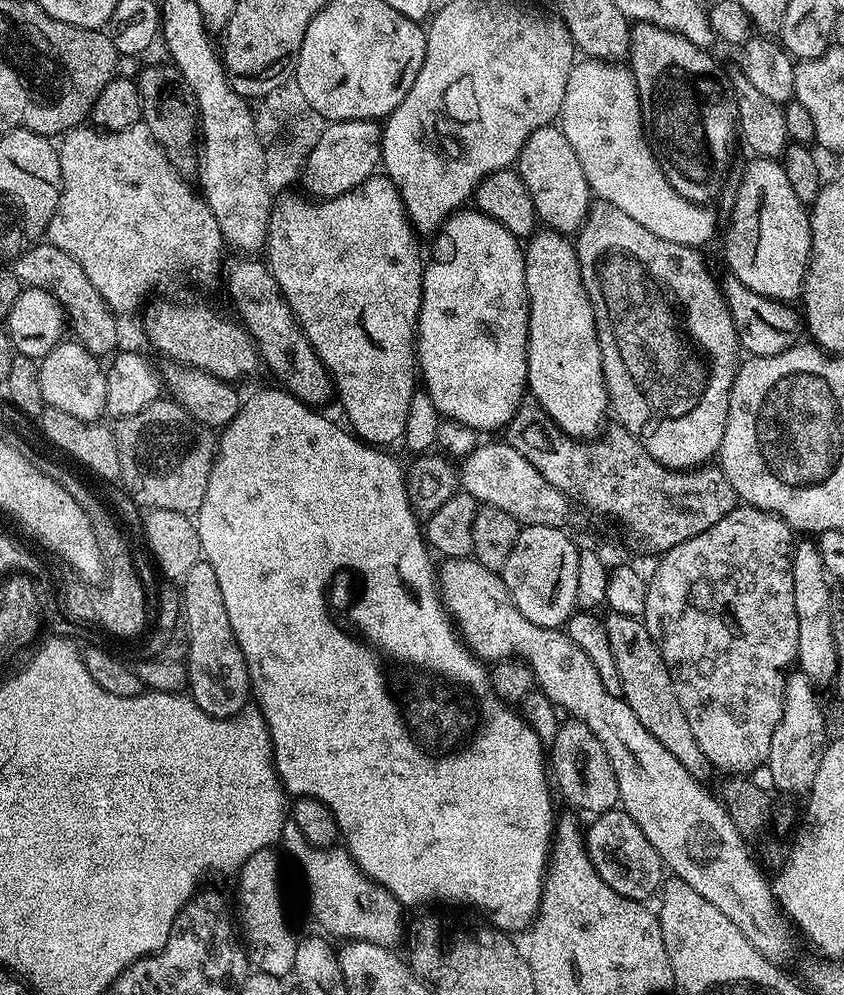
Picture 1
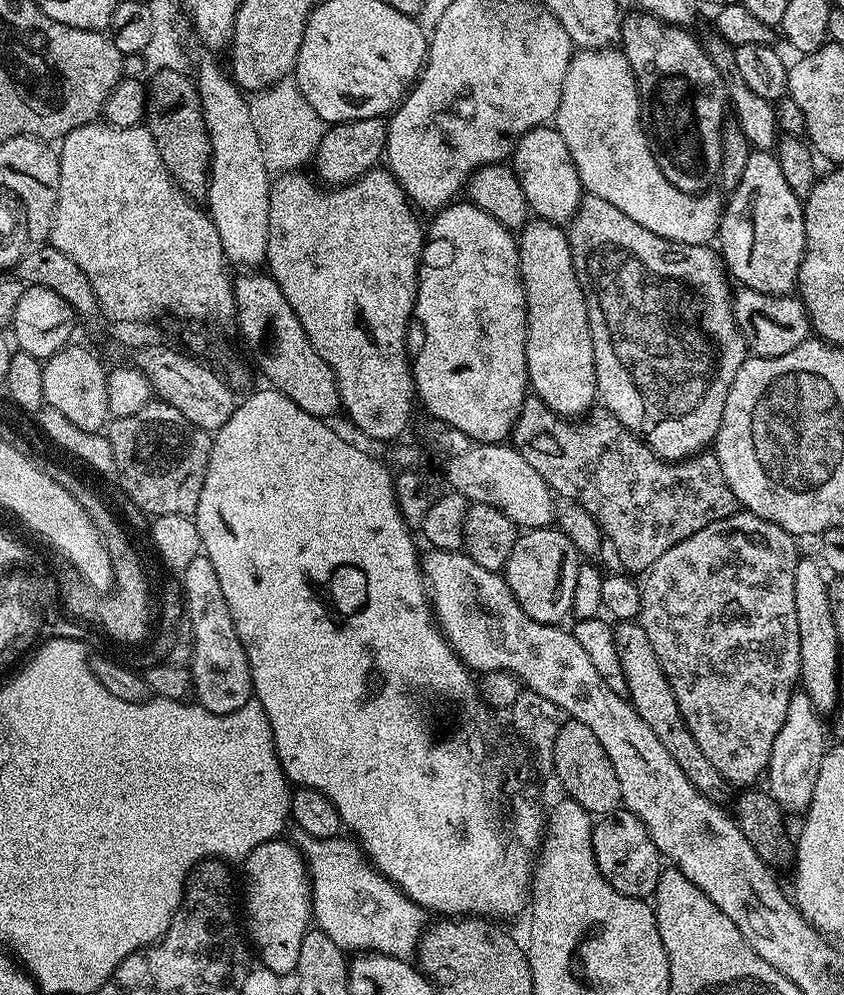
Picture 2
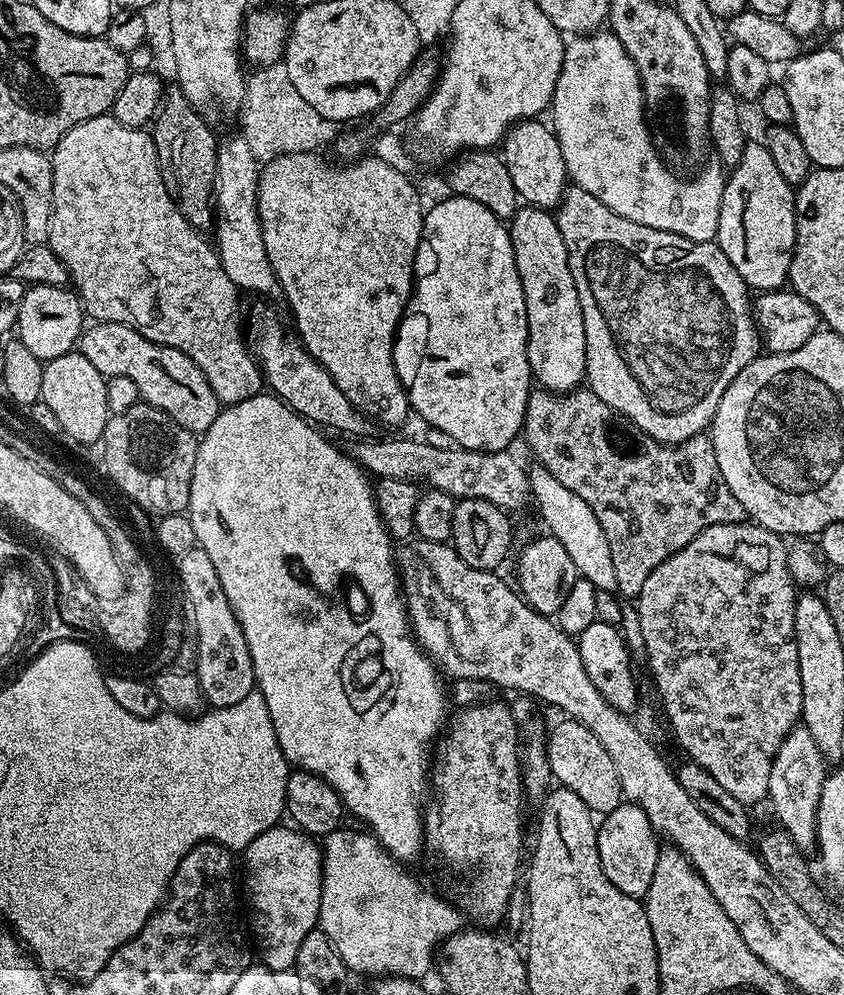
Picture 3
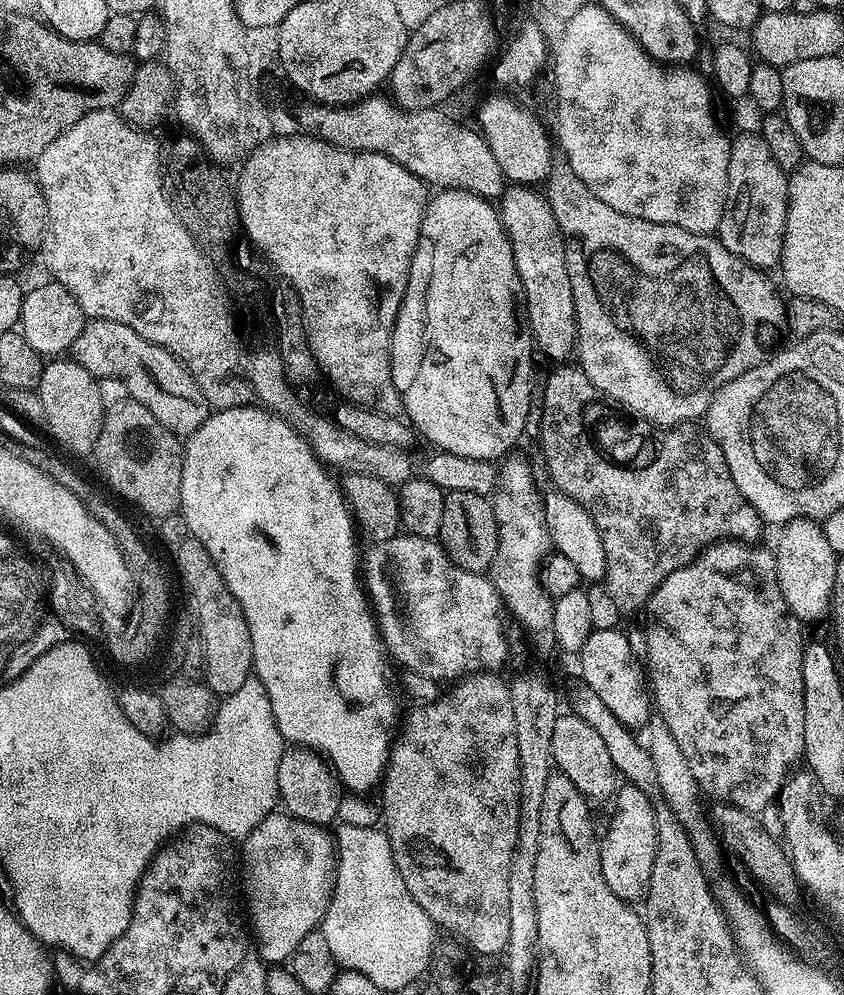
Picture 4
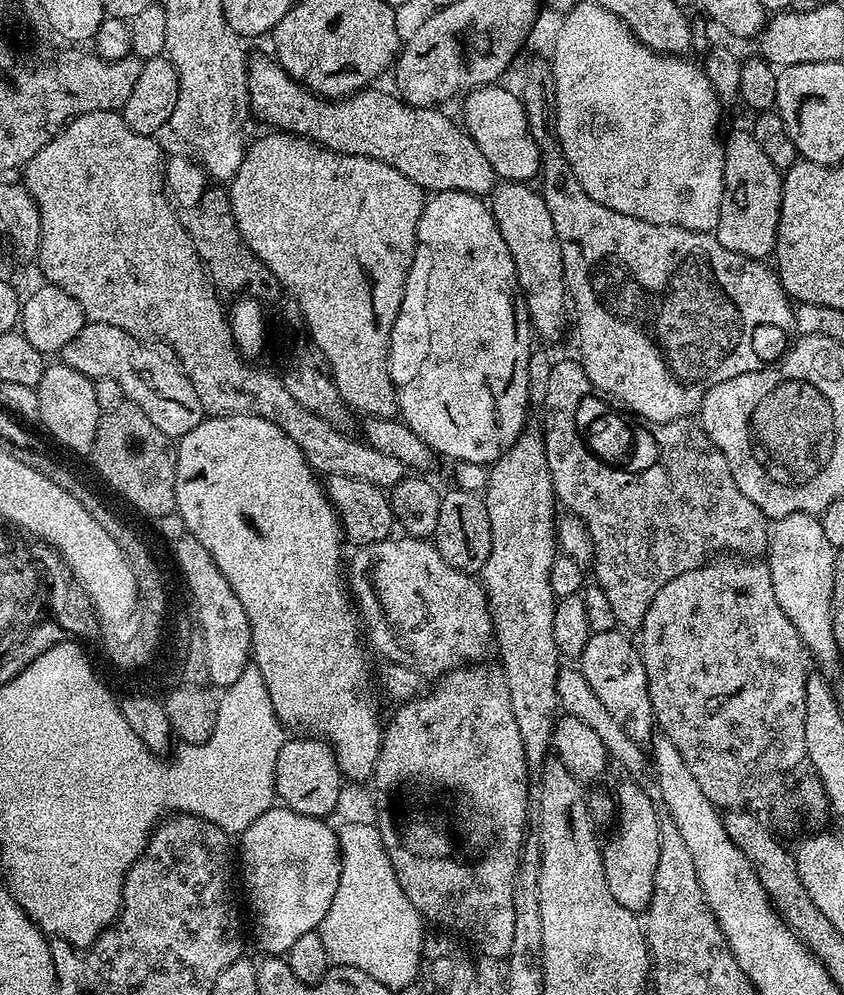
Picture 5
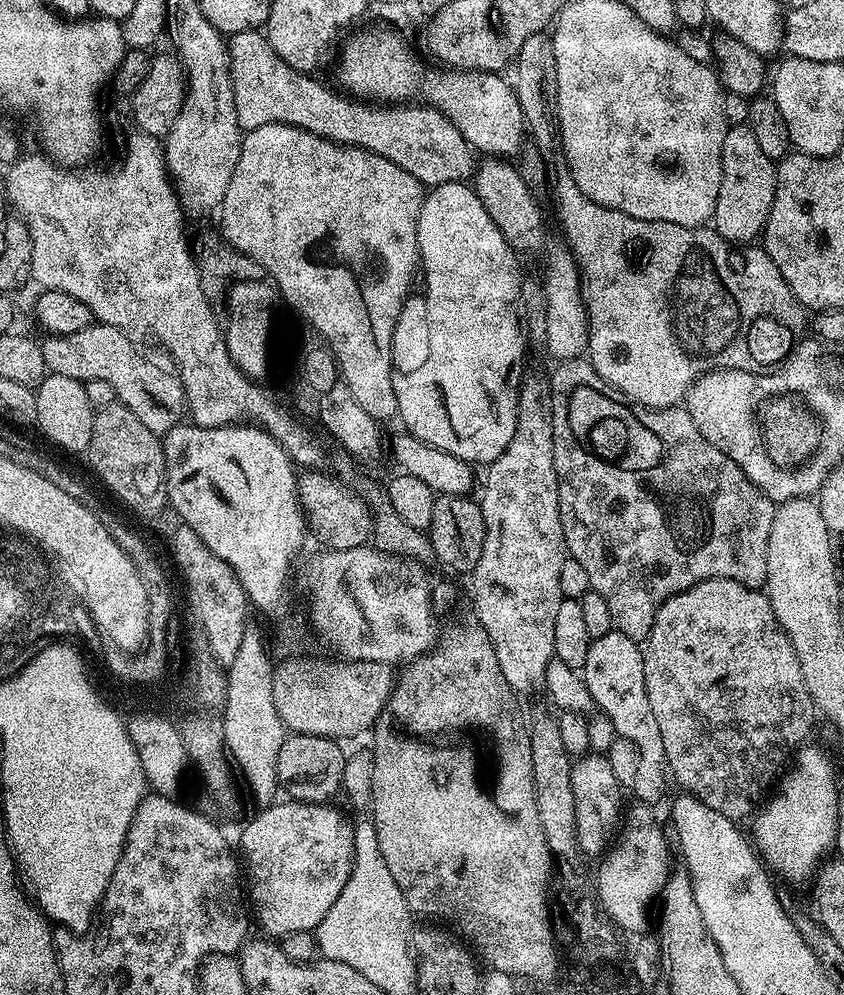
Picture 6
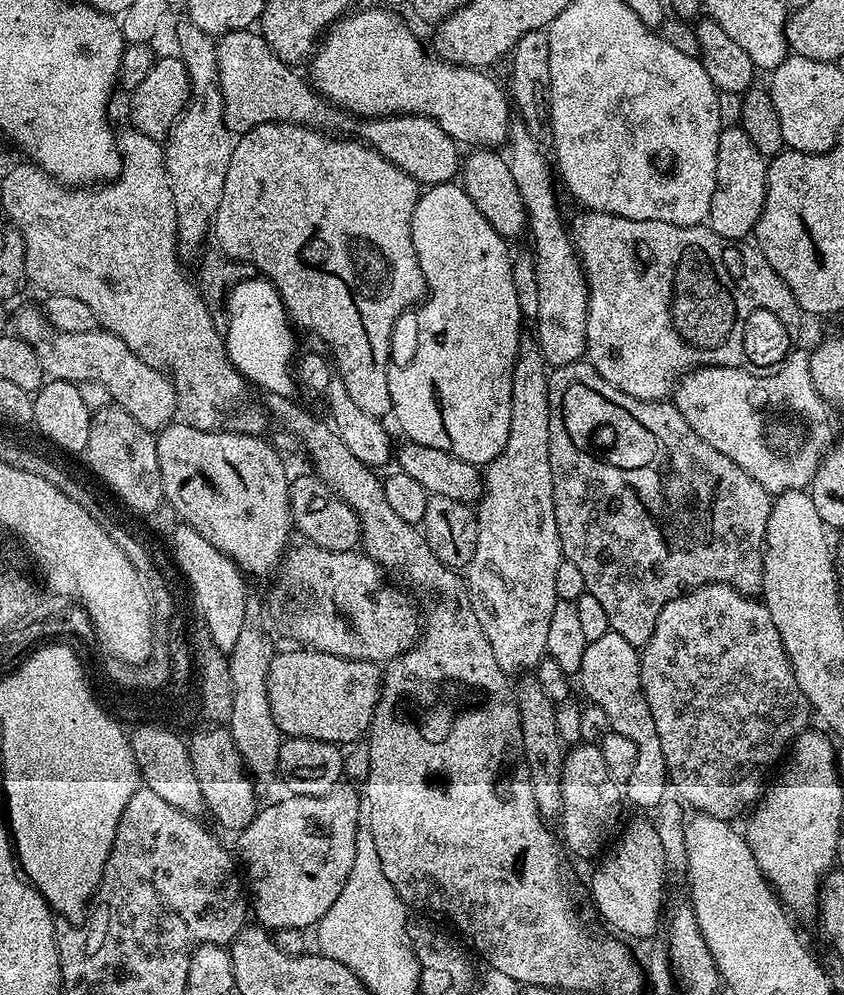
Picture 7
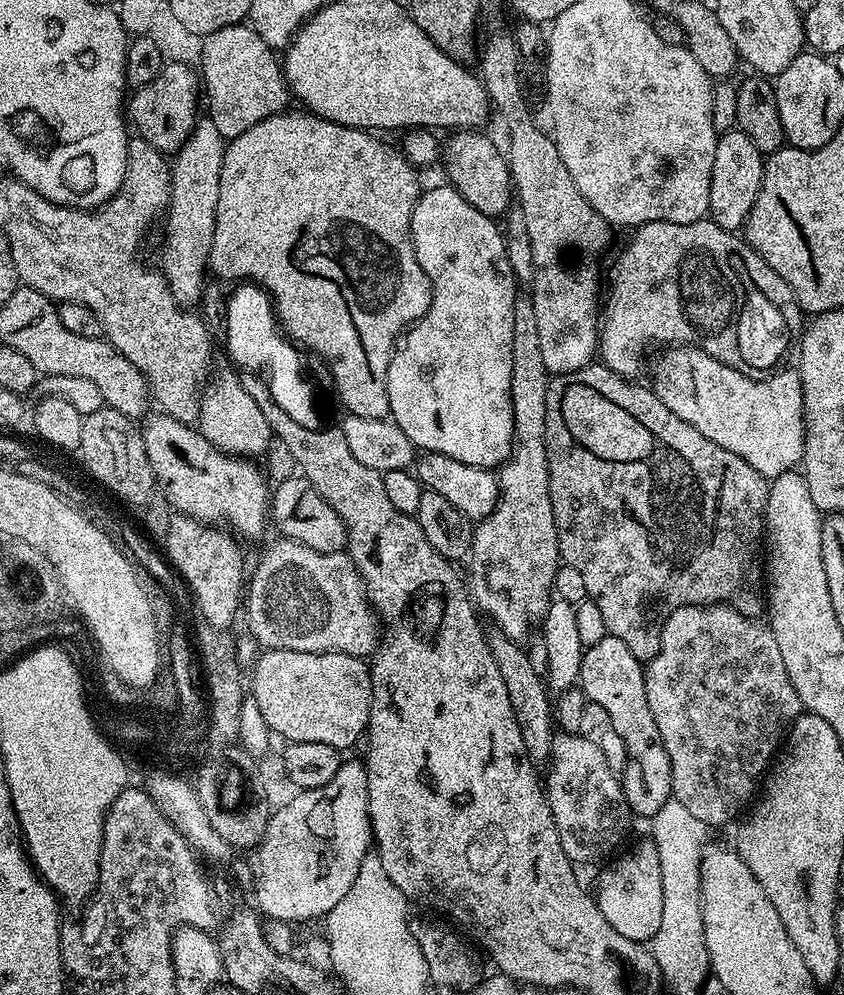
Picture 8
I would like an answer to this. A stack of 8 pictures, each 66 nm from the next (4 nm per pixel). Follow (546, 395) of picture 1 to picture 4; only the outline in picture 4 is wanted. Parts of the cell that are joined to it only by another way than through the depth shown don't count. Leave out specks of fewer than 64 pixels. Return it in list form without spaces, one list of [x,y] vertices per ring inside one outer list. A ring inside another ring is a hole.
[[[508,186],[504,189],[504,195],[499,199],[498,211],[500,221],[504,224],[504,233],[508,235],[508,241],[512,247],[514,254],[514,266],[518,270],[518,278],[522,282],[522,290],[524,291],[524,307],[528,314],[528,328],[532,332],[532,343],[535,351],[540,352],[544,356],[549,356],[552,360],[560,360],[556,362],[564,362],[568,355],[577,351],[578,345],[576,342],[576,311],[574,310],[574,290],[570,290],[570,274],[566,274],[566,262],[564,261],[564,235],[558,226],[558,222],[554,218],[554,210],[550,210],[547,199],[543,195],[540,196],[535,187],[532,186]]]

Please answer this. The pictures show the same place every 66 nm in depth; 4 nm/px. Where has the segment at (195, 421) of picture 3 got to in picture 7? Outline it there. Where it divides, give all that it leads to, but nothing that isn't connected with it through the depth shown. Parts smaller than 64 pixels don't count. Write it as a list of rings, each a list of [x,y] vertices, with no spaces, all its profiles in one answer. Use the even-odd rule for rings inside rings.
[[[39,307],[18,309],[11,317],[10,328],[18,338],[22,338],[22,342],[32,347],[34,354],[38,354],[38,362],[42,362],[42,370],[48,380],[68,380],[78,385],[102,382],[102,386],[110,390],[112,404],[126,410],[134,422],[153,434],[177,419],[176,388],[171,379],[155,363],[147,364],[141,353],[130,350],[130,346],[126,346],[126,342],[113,332],[106,332],[98,326],[92,332],[66,334],[50,326]]]

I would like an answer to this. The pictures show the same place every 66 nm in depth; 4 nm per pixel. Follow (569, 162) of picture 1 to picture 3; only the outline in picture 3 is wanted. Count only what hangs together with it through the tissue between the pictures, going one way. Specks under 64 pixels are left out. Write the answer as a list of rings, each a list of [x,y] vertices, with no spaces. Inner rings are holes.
[[[533,118],[512,125],[502,141],[502,159],[510,170],[510,178],[514,178],[516,195],[525,205],[555,210],[560,207],[560,199],[564,197],[564,189],[569,187],[570,181],[556,133],[542,121]]]

